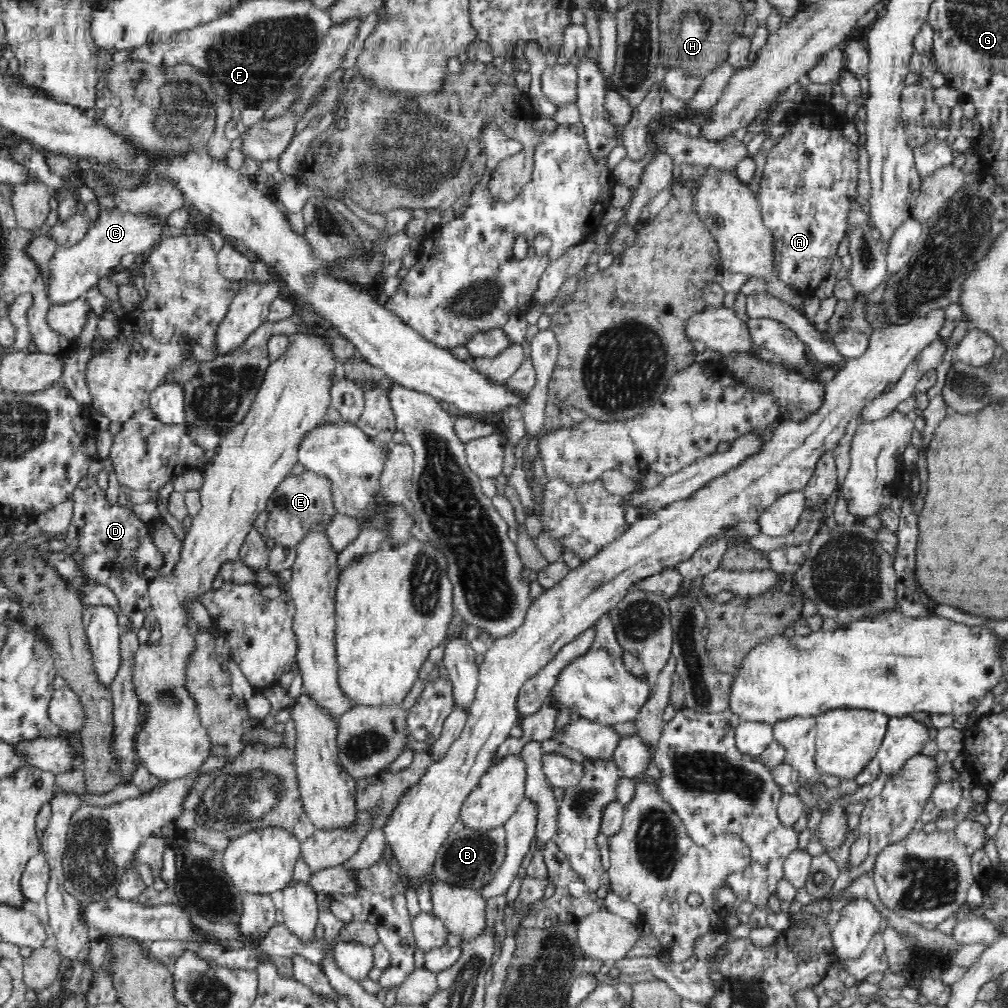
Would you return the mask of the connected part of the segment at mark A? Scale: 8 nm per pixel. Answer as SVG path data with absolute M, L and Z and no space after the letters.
M822 120L816 124L810 122L810 126L806 124L808 122L800 121L797 130L794 122L779 138L778 143L772 146L757 193L764 224L770 227L776 237L774 245L780 263L780 277L788 285L798 287L804 295L812 293L828 277L832 260L838 254L838 244L847 234L848 214L852 212L852 204L857 202L857 160L860 158L856 144L848 140L840 130L824 128Z

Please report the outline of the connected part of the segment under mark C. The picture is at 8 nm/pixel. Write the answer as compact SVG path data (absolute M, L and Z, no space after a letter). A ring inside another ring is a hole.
M99 204L99 216L94 222L90 222L90 230L88 234L82 238L78 244L74 246L62 246L56 249L52 258L47 264L47 300L51 306L62 306L62 304L70 304L80 297L84 297L90 288L94 288L98 284L100 278L109 275L115 269L120 269L121 257L128 253L142 254L147 249L156 246L156 242L162 240L165 221L156 220L155 218L147 218L147 216L138 216L128 212L119 212L115 207L108 209Z

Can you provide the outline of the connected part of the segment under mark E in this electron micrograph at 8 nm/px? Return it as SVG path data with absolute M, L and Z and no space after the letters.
M308 470L299 475L288 475L270 496L265 508L268 513L266 536L275 545L295 547L307 528L316 520L322 520L326 524L332 520L335 510L331 502L330 485L322 476Z

